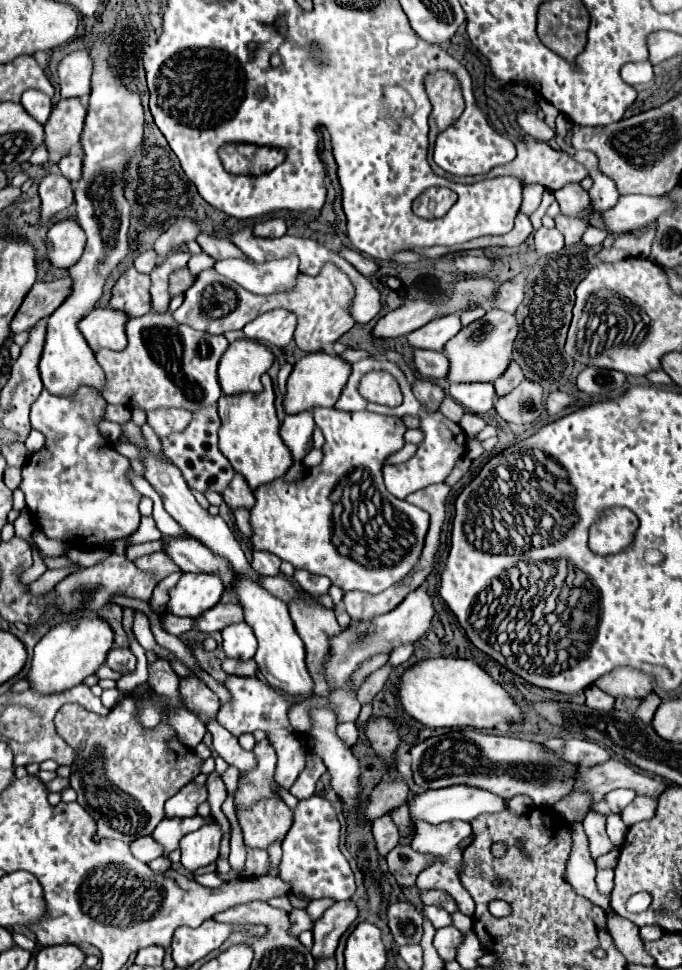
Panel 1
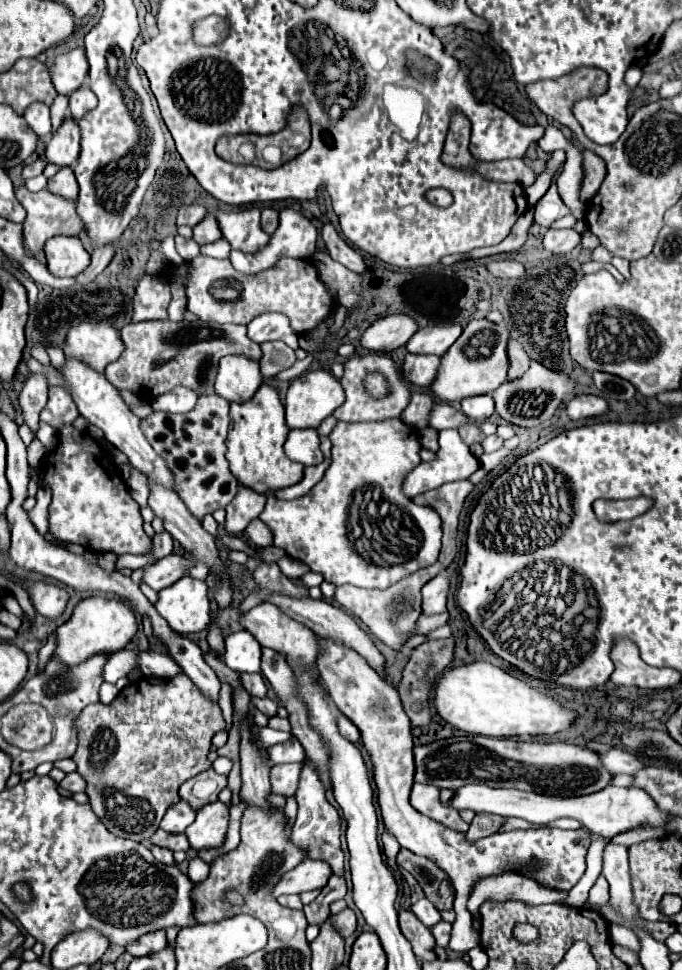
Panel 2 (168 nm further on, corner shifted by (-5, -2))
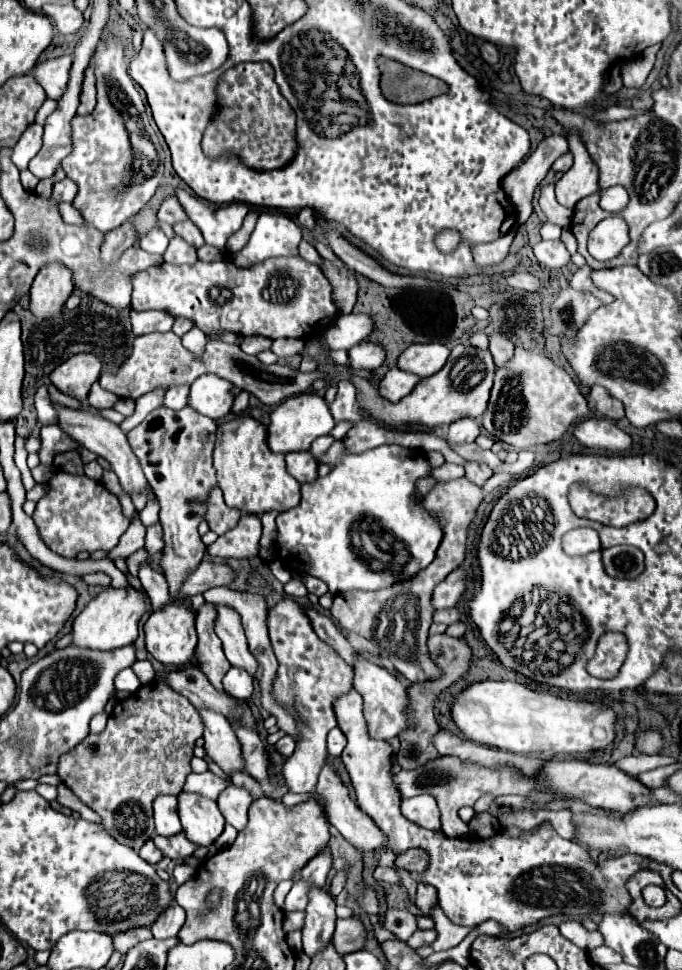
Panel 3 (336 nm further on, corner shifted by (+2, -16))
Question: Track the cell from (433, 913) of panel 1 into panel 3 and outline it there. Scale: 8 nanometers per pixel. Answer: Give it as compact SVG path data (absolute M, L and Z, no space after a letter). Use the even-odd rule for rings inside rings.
M388 910L384 914L384 928L388 928L400 940L408 940L418 930L416 914L408 910Z

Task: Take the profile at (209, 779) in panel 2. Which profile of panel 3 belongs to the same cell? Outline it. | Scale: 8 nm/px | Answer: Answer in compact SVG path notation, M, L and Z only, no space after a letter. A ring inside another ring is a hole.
M204 772L204 774L190 774L186 784L184 784L184 792L194 792L194 794L200 794L200 796L206 796L210 800L218 800L220 792L226 788L228 784L212 774L212 772Z

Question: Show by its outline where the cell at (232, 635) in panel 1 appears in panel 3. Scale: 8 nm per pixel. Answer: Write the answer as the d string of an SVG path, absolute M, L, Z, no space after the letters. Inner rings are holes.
M230 666L230 670L226 672L222 684L224 684L224 690L226 690L230 696L242 698L242 700L250 698L252 690L254 690L254 680L252 680L252 676L250 676L248 672L242 672L242 668L238 668L238 666Z

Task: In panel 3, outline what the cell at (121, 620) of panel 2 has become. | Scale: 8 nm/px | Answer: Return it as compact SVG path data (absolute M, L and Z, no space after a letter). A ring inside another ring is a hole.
M110 586L108 590L100 592L94 600L90 600L90 604L74 618L72 646L82 650L108 652L114 648L134 644L138 638L138 620L144 612L146 612L146 606L144 606L144 596L140 592L136 592L134 588L116 590Z

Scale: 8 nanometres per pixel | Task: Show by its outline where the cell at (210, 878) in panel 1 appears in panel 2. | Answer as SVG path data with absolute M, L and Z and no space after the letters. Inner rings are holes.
M195 856L195 858L191 858L189 860L189 872L187 872L187 876L191 878L191 882L201 882L201 880L205 880L207 876L209 876L209 864L207 862L203 862L199 856Z

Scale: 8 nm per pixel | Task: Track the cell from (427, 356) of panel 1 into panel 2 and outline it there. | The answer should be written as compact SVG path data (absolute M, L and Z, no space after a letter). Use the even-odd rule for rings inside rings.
M407 354L403 364L401 364L401 372L403 378L417 386L417 388L427 388L435 376L437 376L437 368L439 368L439 358L437 356L417 356L417 354Z

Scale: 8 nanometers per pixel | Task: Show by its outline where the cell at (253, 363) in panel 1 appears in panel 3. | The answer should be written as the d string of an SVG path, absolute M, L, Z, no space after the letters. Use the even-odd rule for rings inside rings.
M202 374L190 386L190 406L200 414L220 420L230 414L234 404L232 382L216 376L216 374Z

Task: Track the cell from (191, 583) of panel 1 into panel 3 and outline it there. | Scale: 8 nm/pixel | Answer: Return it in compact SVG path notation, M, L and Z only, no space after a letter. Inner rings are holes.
M170 600L162 610L152 612L150 618L144 624L144 634L146 634L146 650L162 664L174 664L182 666L192 660L194 656L194 646L196 646L196 628L194 628L196 614L184 604L184 602L174 602Z

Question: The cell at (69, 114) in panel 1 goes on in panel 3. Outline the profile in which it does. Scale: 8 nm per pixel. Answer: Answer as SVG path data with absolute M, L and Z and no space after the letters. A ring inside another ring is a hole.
M92 68L86 70L84 74L84 80L82 80L82 92L80 92L80 106L78 106L78 114L80 116L86 116L94 110L96 106L96 78L94 78L94 72Z

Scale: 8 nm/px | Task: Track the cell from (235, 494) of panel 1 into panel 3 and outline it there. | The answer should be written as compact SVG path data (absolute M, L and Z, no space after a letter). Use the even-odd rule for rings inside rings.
M242 514L238 524L222 534L206 550L210 556L220 558L252 558L258 554L258 540L262 534L262 524L256 514Z

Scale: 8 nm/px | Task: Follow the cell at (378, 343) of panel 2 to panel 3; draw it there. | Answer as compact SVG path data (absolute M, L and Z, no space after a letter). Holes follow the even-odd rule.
M362 342L348 350L350 366L354 370L376 370L386 362L386 350L382 344Z

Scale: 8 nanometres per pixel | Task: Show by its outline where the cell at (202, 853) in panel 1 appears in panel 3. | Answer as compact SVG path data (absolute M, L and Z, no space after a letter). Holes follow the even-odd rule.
M182 792L178 796L178 814L186 838L198 846L214 844L224 830L224 816L218 804L214 800L204 800L204 796Z

